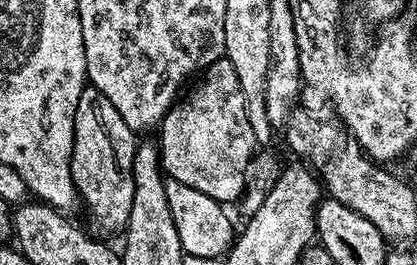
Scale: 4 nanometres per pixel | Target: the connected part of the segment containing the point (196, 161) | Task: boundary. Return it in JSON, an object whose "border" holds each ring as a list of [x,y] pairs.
{"border":[[[226,57],[214,60],[199,75],[200,83],[188,94],[188,99],[177,101],[158,127],[158,145],[162,169],[169,178],[178,180],[198,192],[206,192],[215,202],[235,203],[244,193],[246,160],[257,153],[258,143],[246,118],[246,100],[234,66]]]}

